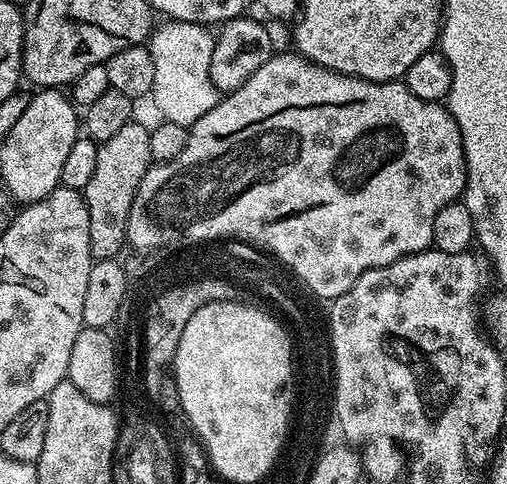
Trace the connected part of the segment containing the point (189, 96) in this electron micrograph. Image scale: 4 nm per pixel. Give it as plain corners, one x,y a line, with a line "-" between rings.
180,22
177,29
182,35
152,34
147,47
155,64
155,83
152,84
151,101
161,117
185,128
194,125
207,111
220,101
219,90
210,77
212,55
216,36
206,26
193,22

